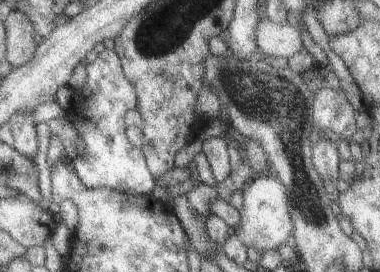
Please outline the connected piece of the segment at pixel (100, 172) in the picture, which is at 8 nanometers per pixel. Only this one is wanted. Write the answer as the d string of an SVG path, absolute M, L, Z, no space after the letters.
M100 49L86 65L87 81L81 91L78 91L78 99L73 108L67 112L67 121L75 128L83 142L85 152L72 159L78 176L83 184L90 188L108 187L119 191L133 192L138 195L151 196L152 190L156 188L157 180L147 165L147 157L140 147L130 144L126 138L126 122L124 114L139 106L139 92L135 84L128 80L123 73L123 60L115 49Z

